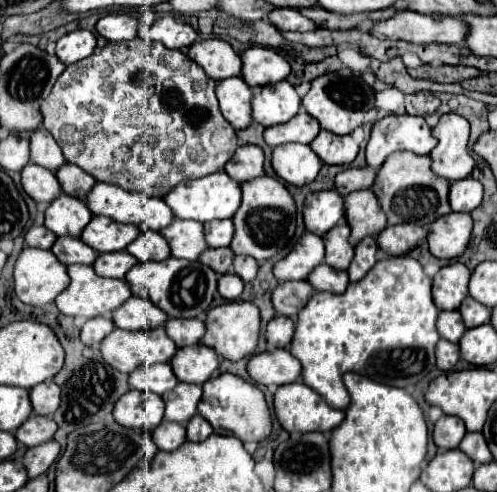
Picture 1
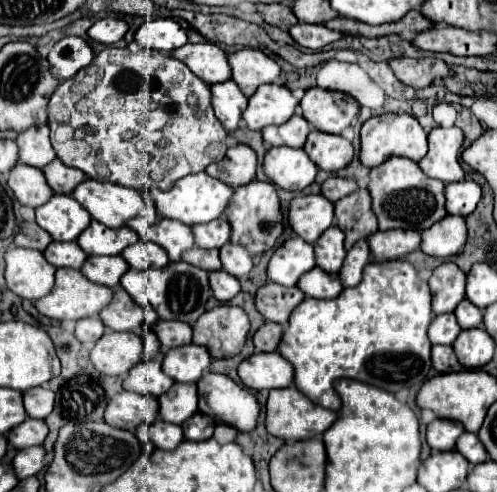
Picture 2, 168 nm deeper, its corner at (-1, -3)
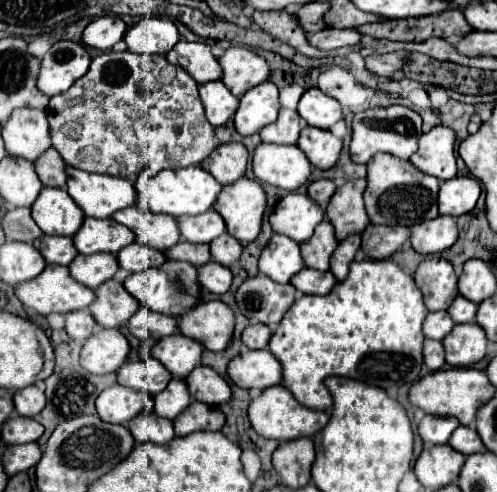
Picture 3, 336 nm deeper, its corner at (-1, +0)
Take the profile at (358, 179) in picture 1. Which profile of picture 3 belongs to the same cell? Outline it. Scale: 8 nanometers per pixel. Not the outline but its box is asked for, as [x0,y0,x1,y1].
[308,179,336,205]

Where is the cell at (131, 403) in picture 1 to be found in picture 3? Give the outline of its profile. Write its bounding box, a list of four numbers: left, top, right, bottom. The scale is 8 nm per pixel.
[96,385,142,425]

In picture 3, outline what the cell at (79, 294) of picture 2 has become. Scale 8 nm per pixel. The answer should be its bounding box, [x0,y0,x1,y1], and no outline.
[14,265,94,315]

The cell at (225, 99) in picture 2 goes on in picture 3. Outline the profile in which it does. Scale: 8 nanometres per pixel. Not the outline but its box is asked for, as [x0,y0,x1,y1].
[200,81,238,127]

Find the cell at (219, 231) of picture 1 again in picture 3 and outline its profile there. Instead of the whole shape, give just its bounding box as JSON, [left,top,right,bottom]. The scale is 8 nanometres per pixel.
[176,209,226,243]

